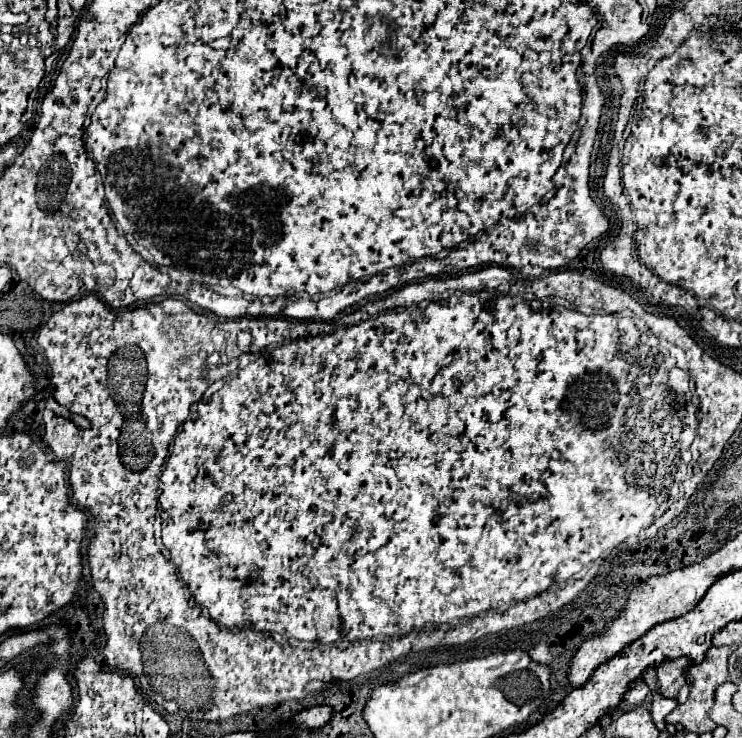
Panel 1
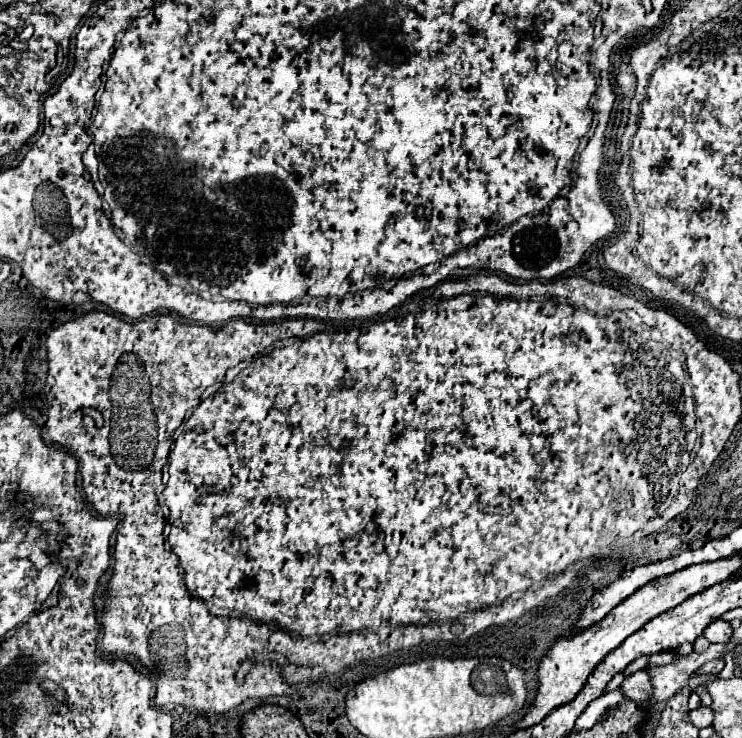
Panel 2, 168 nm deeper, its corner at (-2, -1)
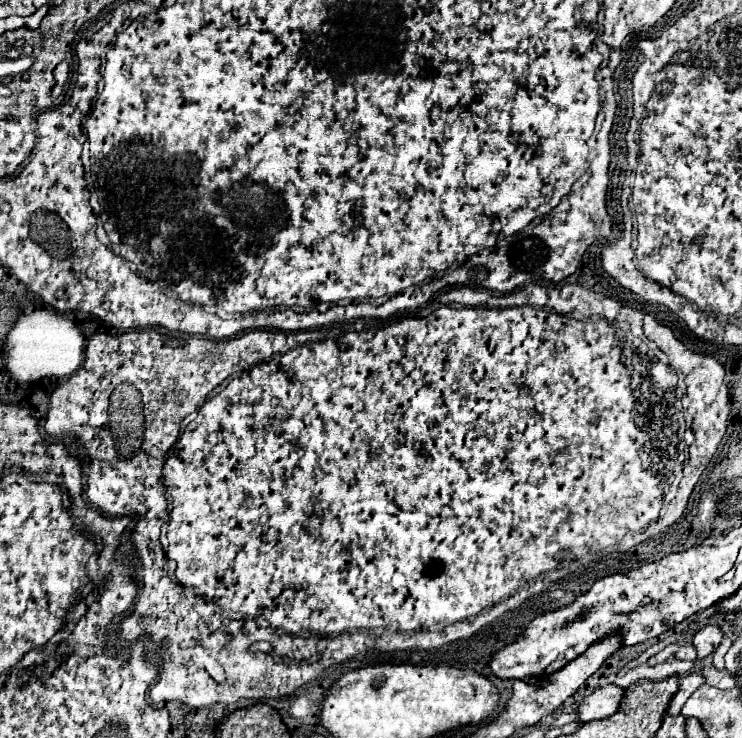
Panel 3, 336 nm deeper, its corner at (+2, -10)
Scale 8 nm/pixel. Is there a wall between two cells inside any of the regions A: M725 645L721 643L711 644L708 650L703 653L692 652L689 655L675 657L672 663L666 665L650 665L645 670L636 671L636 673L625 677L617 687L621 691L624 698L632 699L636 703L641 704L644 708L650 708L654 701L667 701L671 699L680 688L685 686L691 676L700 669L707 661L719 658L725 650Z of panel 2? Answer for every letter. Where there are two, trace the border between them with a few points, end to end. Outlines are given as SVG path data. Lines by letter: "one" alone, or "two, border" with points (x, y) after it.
A: two, border (646, 670), (651, 684), (651, 695), (654, 700)

